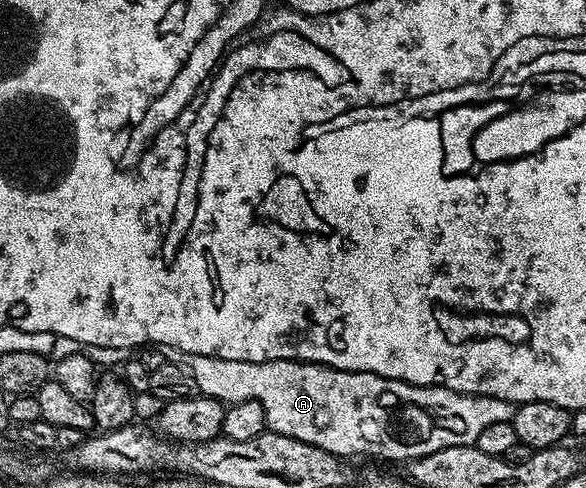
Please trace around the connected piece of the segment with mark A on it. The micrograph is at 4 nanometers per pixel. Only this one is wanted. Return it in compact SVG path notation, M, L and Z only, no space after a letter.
M182 350L172 351L171 361L195 376L197 389L205 397L217 398L222 404L253 398L263 404L265 424L272 433L315 444L338 456L374 454L377 458L412 460L439 452L439 448L472 446L490 424L512 422L515 409L514 403L491 396L457 394L443 386L412 386L394 378L367 372L353 374L349 370L337 370L334 366L320 366L317 362L288 362L285 358L274 362L219 360L211 356L184 354Z

